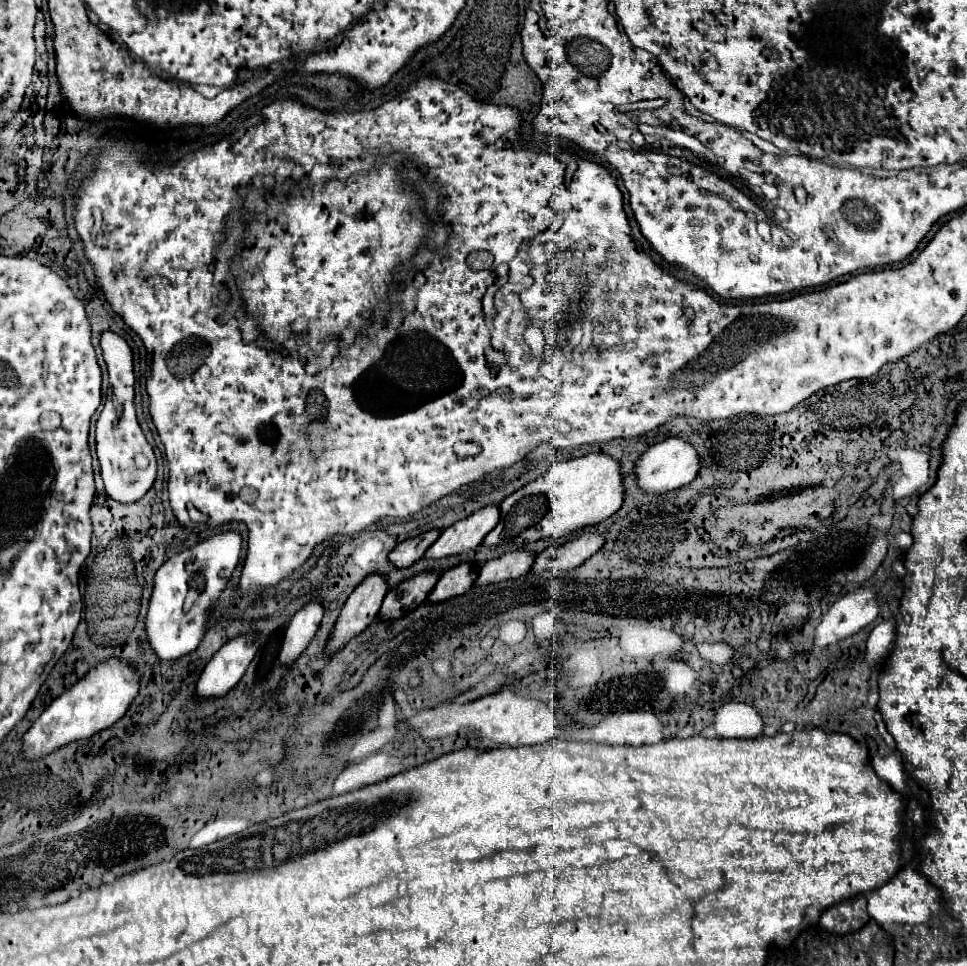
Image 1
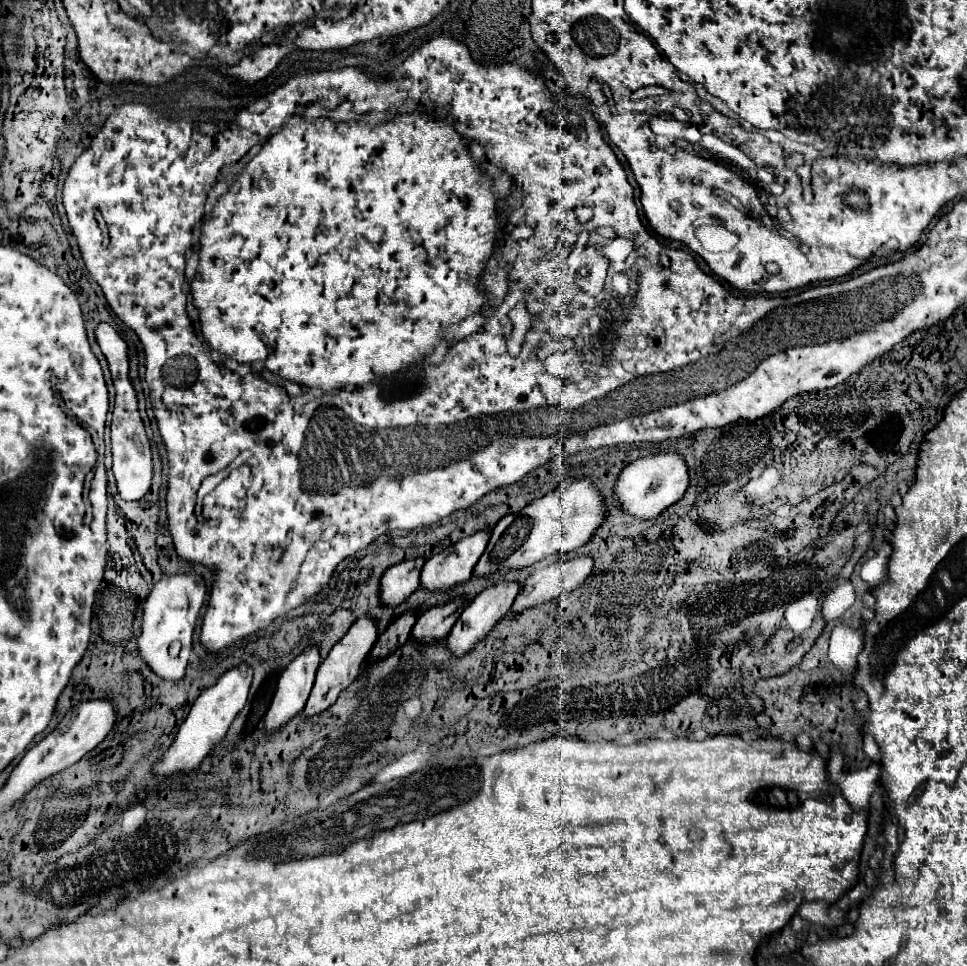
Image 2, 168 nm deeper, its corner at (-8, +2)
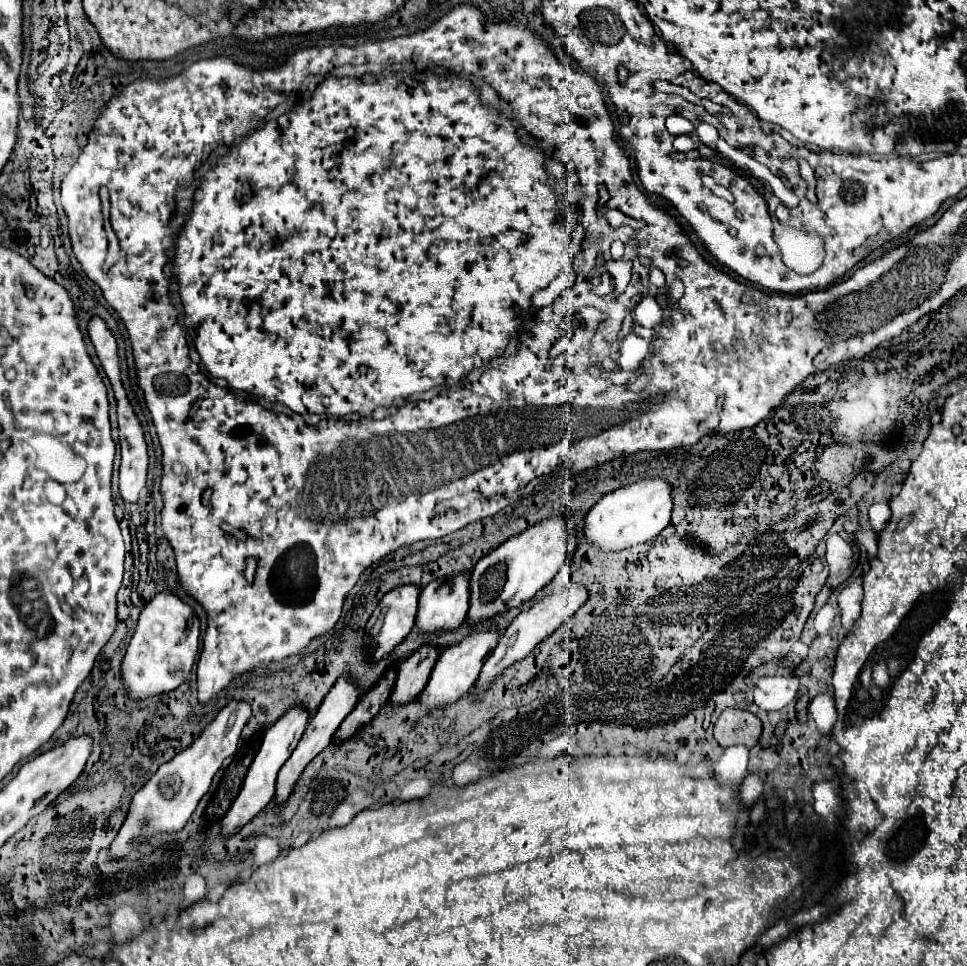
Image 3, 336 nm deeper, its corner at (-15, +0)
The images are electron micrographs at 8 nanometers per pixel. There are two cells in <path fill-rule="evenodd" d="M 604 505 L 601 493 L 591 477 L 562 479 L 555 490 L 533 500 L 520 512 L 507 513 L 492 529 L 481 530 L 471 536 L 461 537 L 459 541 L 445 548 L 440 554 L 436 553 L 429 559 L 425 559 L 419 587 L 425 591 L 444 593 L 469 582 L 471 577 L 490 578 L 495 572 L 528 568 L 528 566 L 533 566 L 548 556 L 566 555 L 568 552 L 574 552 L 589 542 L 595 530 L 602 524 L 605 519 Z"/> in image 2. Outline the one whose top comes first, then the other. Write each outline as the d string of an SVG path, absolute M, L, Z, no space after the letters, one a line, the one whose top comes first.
M591 477L562 479L555 490L533 500L517 513L507 513L491 529L488 545L473 570L473 577L489 577L495 572L520 570L548 558L574 552L594 535L605 519L601 493Z
M491 529L481 530L468 537L461 537L443 551L425 559L419 587L425 591L444 593L473 577L473 570L488 545Z

